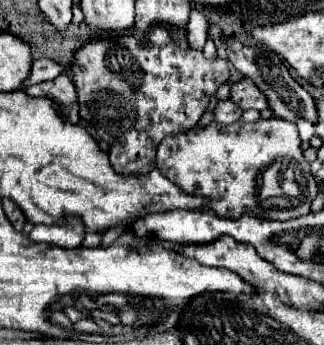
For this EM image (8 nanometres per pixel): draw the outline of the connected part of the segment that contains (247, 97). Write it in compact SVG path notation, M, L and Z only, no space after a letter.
M241 79L237 83L231 85L231 95L229 99L241 107L243 111L247 109L255 109L255 111L263 111L267 109L267 99L263 97L263 93L255 87L253 81L247 81L247 79Z

